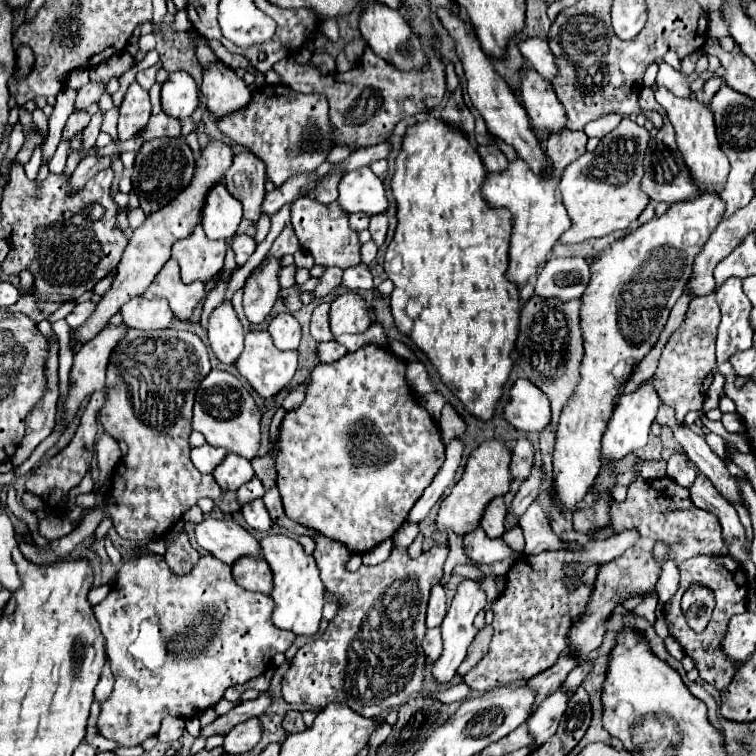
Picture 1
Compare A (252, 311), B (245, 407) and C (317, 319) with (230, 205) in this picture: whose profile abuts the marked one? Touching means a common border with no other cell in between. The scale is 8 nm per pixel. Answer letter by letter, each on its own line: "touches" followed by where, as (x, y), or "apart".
A: apart
B: apart
C: apart

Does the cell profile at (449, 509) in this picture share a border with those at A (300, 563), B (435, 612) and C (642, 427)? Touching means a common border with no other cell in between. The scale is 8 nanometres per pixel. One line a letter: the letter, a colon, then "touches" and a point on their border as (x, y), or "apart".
A: apart
B: apart
C: apart

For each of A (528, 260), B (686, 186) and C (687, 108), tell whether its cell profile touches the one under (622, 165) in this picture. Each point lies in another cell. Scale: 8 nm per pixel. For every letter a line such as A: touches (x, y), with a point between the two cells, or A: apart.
A: touches (565, 208)
B: touches (642, 178)
C: apart

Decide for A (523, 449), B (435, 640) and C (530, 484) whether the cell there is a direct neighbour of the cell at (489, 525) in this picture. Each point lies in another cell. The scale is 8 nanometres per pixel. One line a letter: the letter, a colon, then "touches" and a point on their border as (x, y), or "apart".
A: apart
B: apart
C: touches (503, 521)

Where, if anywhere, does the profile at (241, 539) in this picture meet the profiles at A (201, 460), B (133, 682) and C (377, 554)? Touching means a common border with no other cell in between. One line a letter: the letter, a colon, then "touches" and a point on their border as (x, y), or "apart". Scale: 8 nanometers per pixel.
A: apart
B: touches (219, 559)
C: apart

